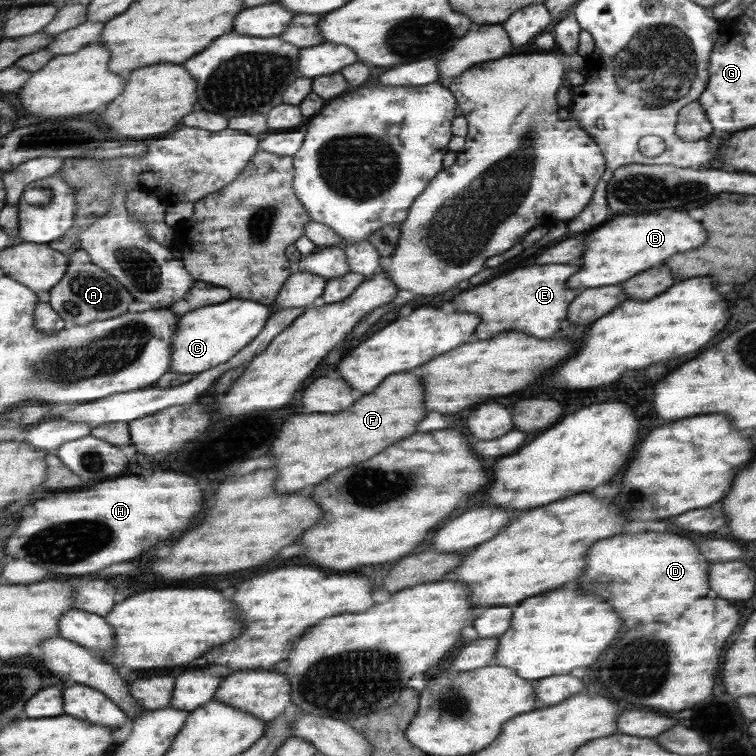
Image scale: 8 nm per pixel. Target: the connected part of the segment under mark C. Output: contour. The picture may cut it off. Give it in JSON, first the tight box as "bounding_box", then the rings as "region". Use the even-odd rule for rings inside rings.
{"bounding_box":[172,300,272,374],"region":[[[228,300],[226,304],[211,304],[178,316],[176,334],[172,336],[172,372],[200,374],[236,356],[260,335],[272,312],[270,305],[252,300]]]}

